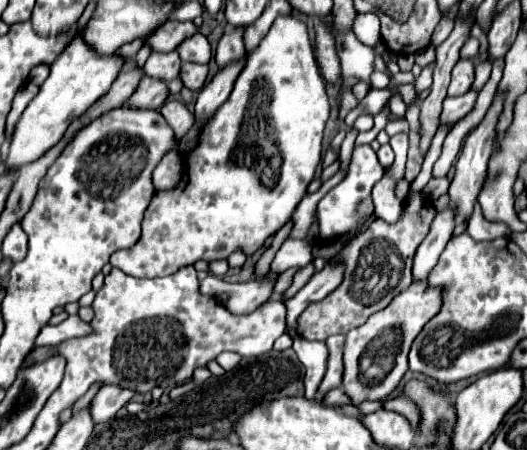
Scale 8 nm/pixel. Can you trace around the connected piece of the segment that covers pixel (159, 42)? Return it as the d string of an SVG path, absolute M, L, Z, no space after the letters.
M168 20L164 26L156 28L146 40L144 46L150 46L156 52L172 52L182 40L190 38L198 28L192 22L178 22L178 20Z

